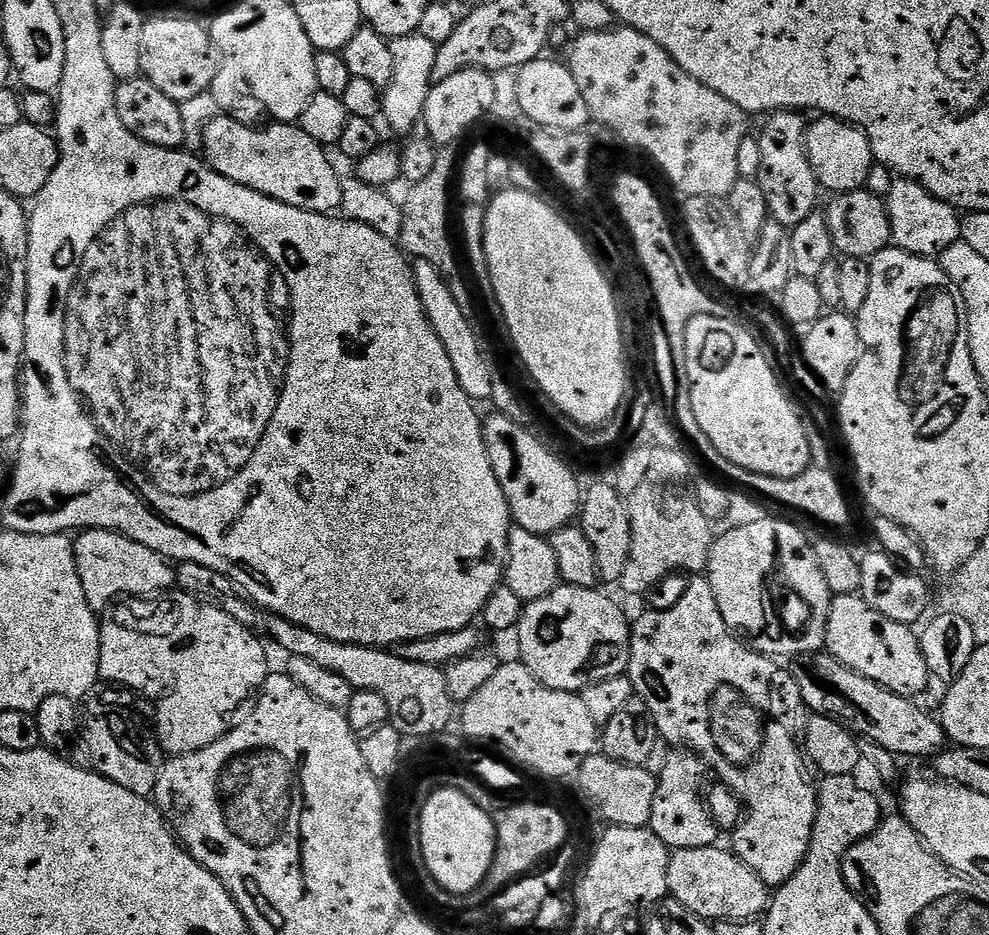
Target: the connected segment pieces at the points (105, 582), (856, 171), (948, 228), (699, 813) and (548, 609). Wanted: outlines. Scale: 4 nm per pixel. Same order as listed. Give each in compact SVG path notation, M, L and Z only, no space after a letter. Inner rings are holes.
M90 528L81 531L74 543L78 578L82 578L86 602L90 602L97 614L103 613L103 608L111 609L121 598L152 598L167 593L176 584L176 574L169 561L150 550L150 546L142 546L142 542L134 542L121 532Z
M821 115L813 120L816 121L813 124L811 121L804 133L804 145L821 189L828 194L839 194L864 188L872 176L874 157L863 128L857 128L856 125L834 116Z
M893 179L892 189L886 192L888 217L892 227L892 244L915 256L939 257L946 246L960 239L961 213L951 204L940 200L916 180Z
M672 750L664 769L658 772L654 810L650 810L648 827L669 850L710 848L717 843L718 827L708 810L704 784L706 765L691 750ZM701 791L701 792L700 792Z
M561 583L546 598L531 601L520 619L518 635L519 659L548 688L580 694L591 684L627 673L632 649L630 620L596 588Z

